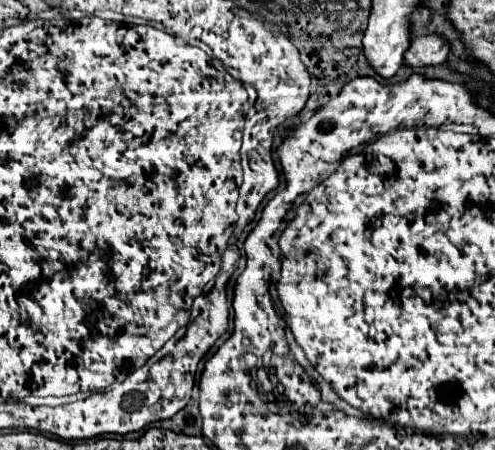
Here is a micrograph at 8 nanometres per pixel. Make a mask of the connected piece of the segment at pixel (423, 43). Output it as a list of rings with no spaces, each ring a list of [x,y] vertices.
[[[431,34],[431,36],[423,36],[423,38],[415,38],[411,40],[409,50],[405,52],[403,64],[405,66],[437,66],[441,62],[445,62],[449,52],[449,44],[445,42],[443,36]]]

